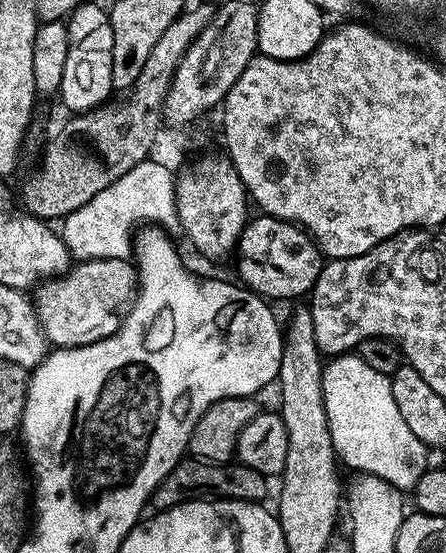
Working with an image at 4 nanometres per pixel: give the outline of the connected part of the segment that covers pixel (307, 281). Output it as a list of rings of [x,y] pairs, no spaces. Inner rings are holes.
[[[269,216],[251,217],[236,247],[241,285],[267,300],[298,298],[314,289],[324,265],[324,255],[301,226]]]

